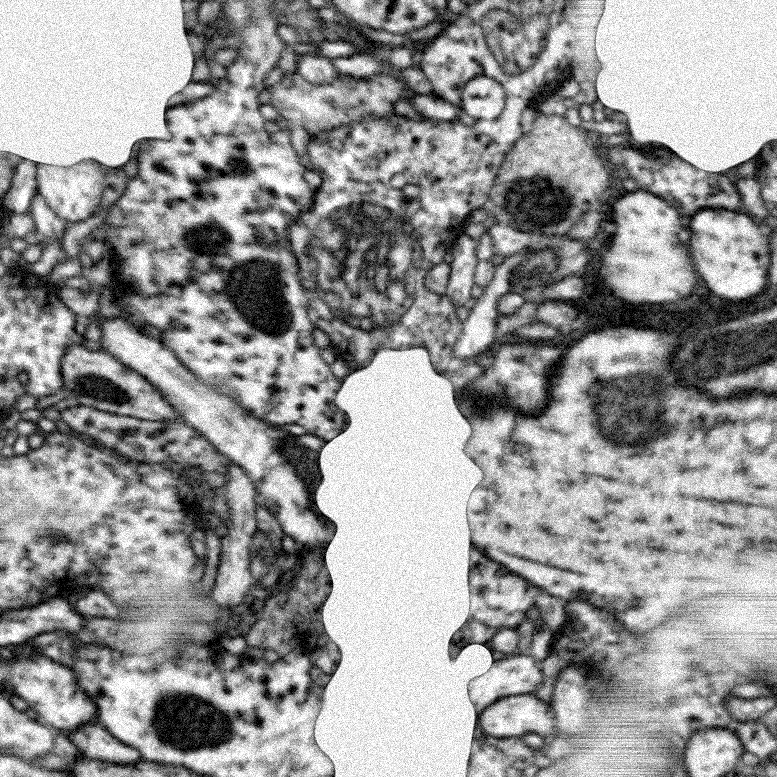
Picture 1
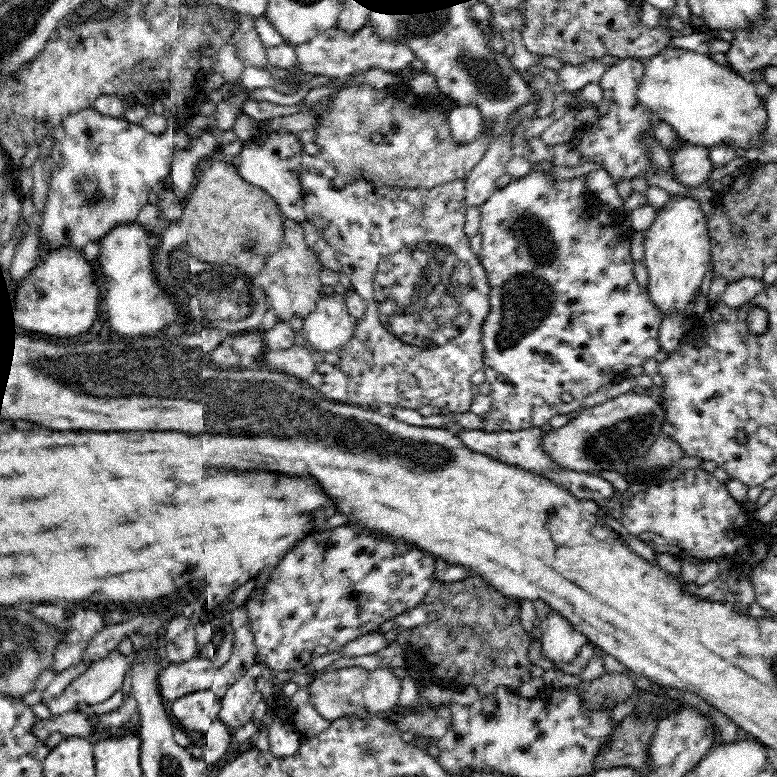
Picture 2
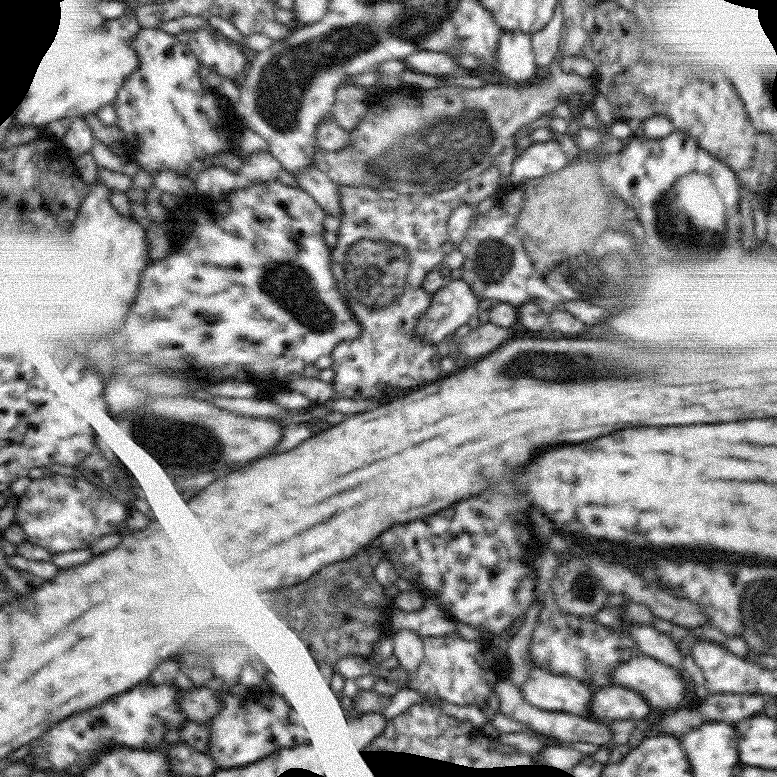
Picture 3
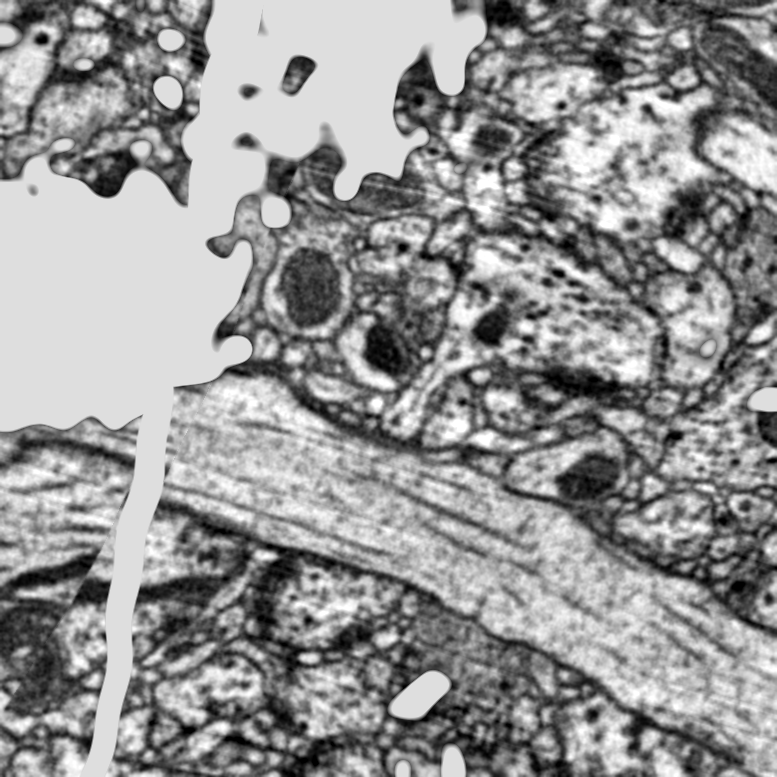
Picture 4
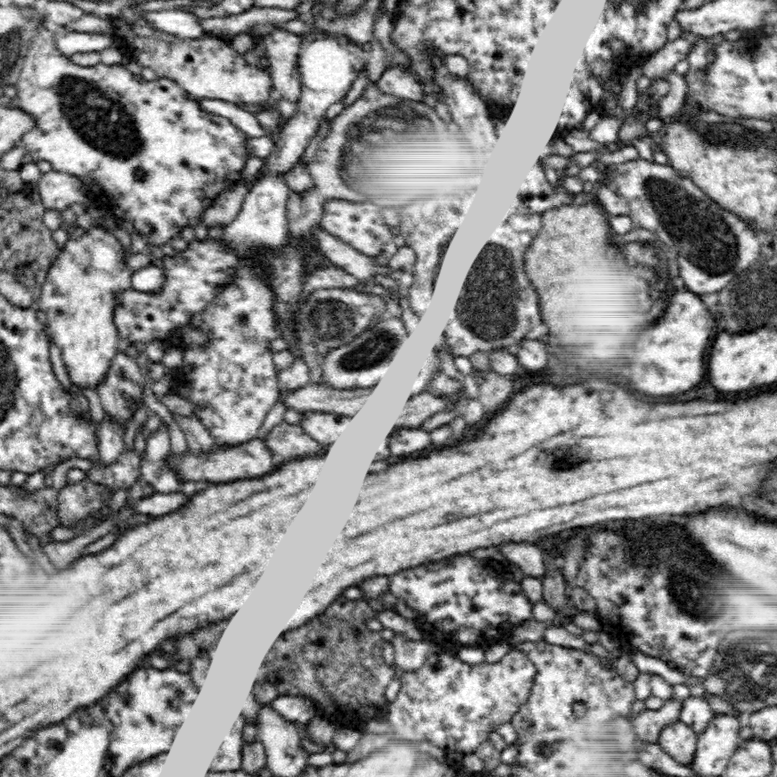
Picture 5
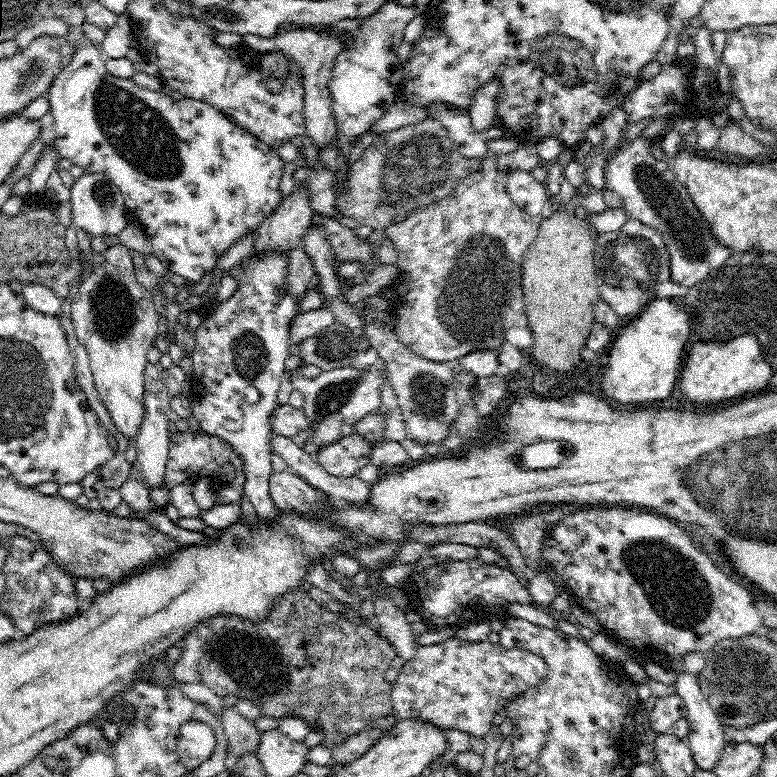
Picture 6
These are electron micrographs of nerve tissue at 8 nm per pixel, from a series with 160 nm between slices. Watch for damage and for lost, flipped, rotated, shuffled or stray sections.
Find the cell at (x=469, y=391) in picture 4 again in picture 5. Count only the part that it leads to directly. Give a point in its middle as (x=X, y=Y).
(x=328, y=429)

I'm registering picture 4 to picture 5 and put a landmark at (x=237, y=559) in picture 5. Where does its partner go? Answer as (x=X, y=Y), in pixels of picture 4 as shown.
(x=516, y=591)

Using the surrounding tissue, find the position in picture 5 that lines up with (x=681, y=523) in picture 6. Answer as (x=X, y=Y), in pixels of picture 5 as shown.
(x=709, y=533)

